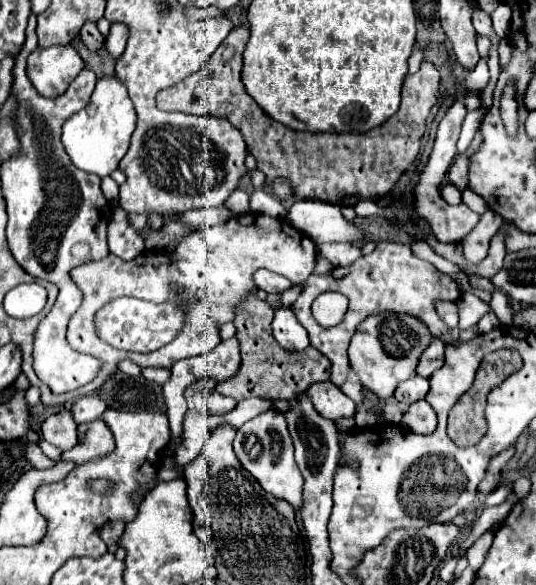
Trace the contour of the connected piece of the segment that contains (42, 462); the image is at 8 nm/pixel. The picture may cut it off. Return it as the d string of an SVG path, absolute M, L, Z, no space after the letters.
M27 444L25 456L27 456L27 460L29 460L35 468L39 468L39 470L45 470L45 468L53 468L53 466L55 466L55 462L49 460L49 458L41 452L41 448L39 448L37 444Z

